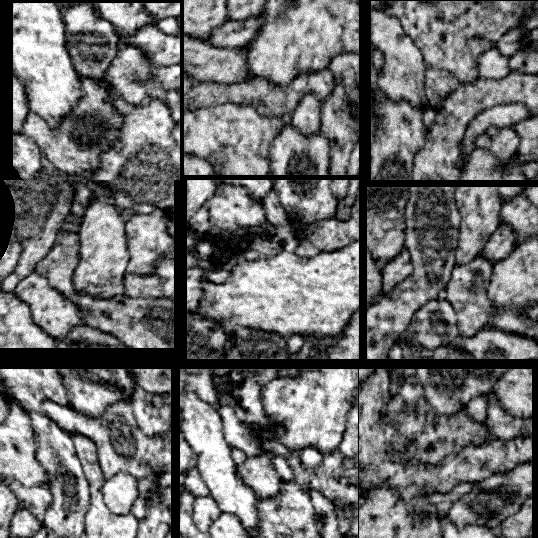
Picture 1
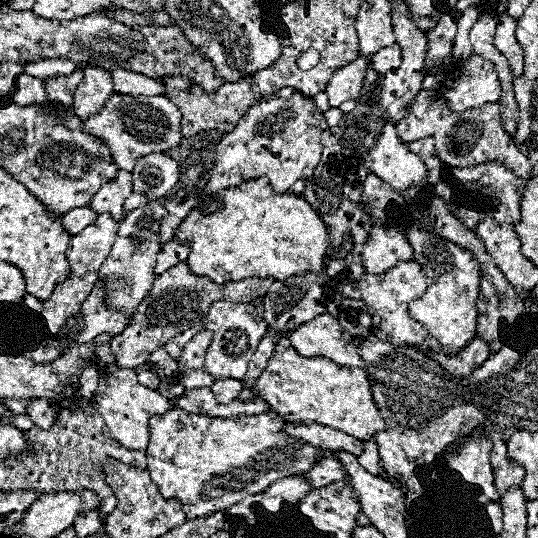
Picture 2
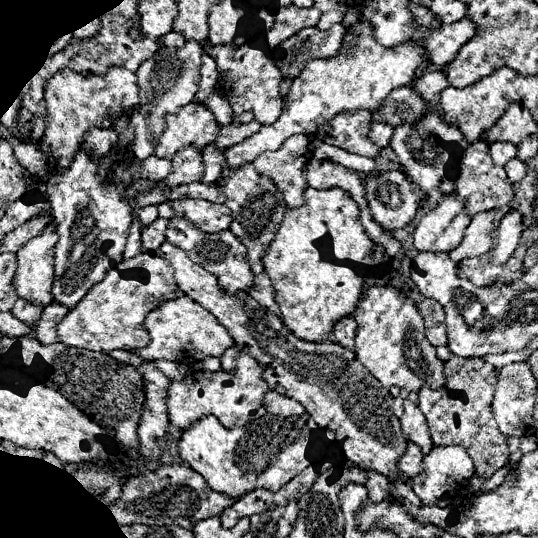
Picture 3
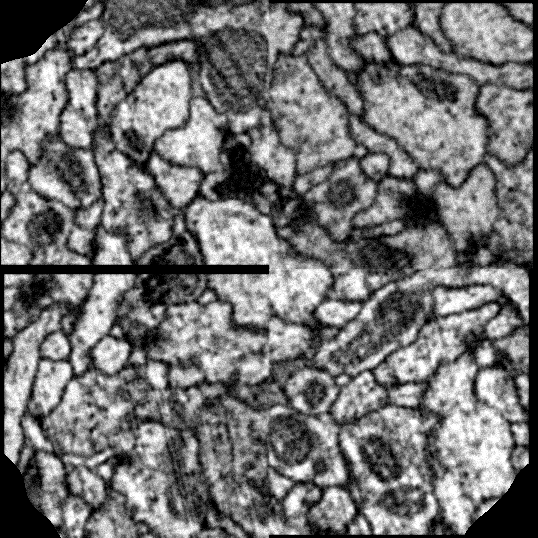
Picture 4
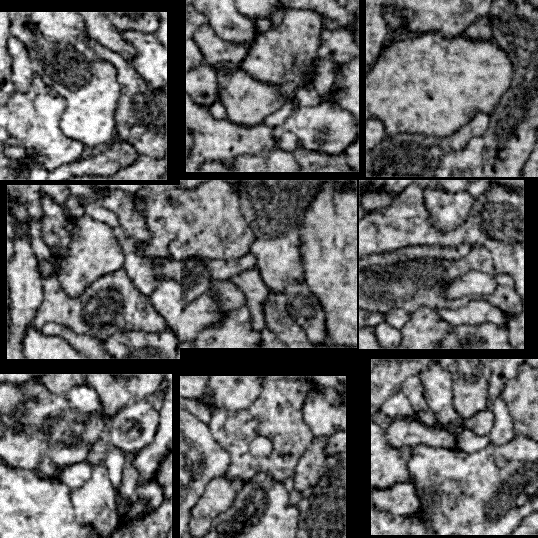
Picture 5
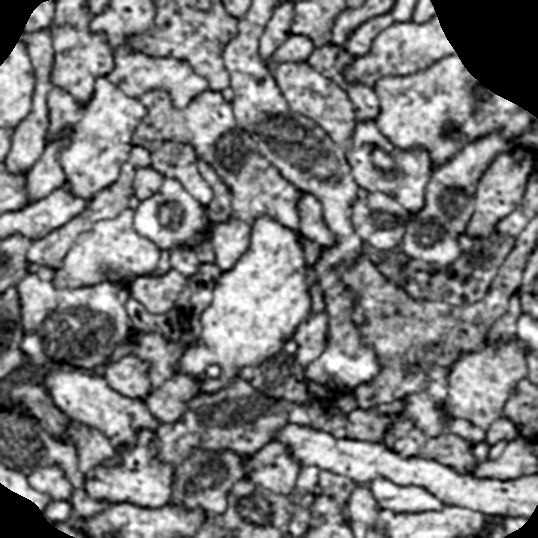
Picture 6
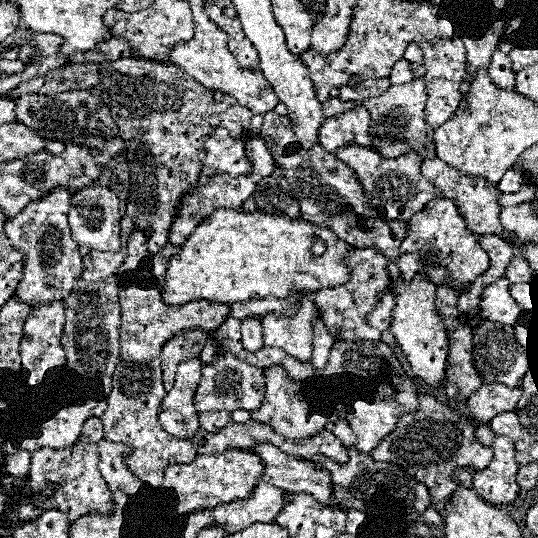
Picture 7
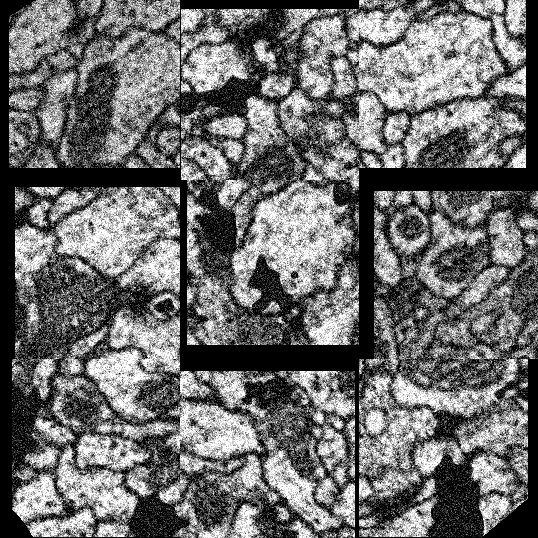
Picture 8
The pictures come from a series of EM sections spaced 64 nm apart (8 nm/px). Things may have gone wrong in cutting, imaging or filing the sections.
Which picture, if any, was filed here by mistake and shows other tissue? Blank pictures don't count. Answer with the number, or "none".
none

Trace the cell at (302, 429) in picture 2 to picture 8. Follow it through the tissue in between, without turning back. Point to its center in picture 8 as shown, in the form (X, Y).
(69, 200)

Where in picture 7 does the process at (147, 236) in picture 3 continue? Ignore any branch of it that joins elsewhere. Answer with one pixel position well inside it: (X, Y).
(211, 422)

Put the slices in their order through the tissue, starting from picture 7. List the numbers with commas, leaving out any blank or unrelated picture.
7, 6, 1, 4, 2, 8, 5, 3

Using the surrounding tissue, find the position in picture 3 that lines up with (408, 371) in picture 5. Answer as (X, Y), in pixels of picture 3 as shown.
(232, 199)

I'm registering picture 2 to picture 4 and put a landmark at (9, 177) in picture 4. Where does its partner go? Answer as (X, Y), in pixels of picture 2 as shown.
(518, 152)

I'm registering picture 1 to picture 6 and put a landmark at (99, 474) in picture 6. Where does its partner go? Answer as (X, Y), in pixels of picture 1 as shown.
(44, 278)

